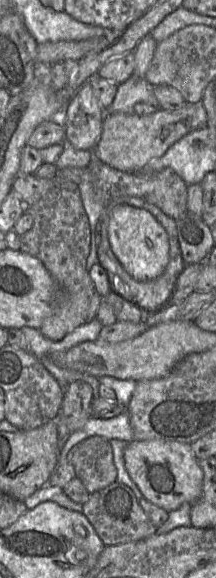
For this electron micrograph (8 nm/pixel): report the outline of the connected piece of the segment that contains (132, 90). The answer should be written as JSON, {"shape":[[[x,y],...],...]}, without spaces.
{"shape":[[[132,74],[125,82],[117,85],[115,98],[106,112],[133,113],[136,103],[146,103],[159,108],[154,94],[154,86],[145,77]]]}

